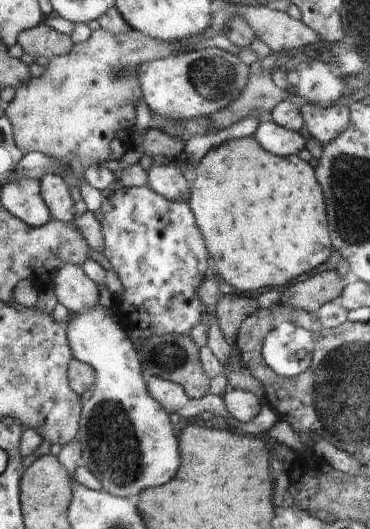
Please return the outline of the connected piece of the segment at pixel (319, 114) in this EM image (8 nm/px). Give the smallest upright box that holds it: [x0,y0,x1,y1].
[299,103,350,143]

